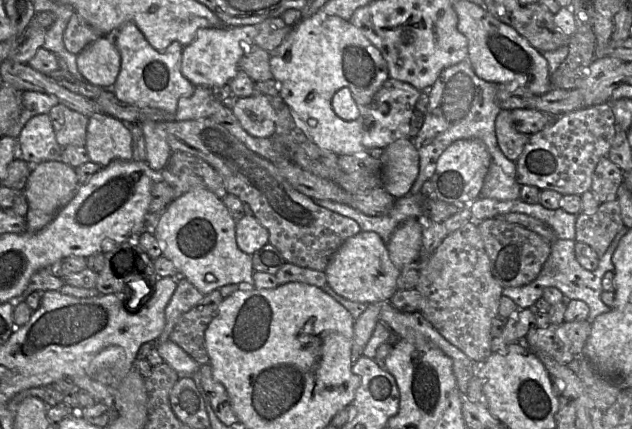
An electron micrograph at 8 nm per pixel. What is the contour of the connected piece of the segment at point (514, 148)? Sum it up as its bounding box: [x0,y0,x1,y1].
[495,109,530,161]

